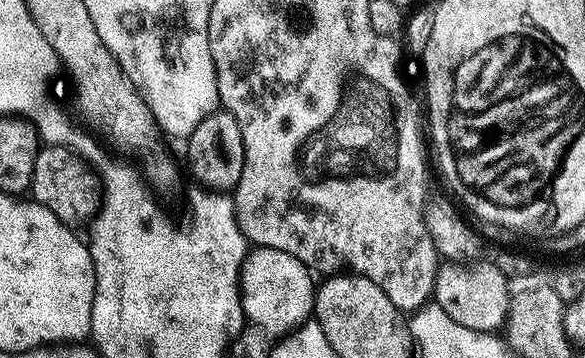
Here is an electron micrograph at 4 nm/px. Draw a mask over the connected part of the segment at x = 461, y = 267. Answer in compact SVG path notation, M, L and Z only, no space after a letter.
M447 262L440 267L435 279L434 303L439 304L441 310L445 310L445 314L449 314L449 318L453 318L453 322L457 322L461 326L469 326L469 330L495 332L498 324L500 327L507 319L507 307L511 305L512 289L509 287L507 276L501 274L501 270L497 270L495 263L487 262L483 265L471 263L475 262Z

